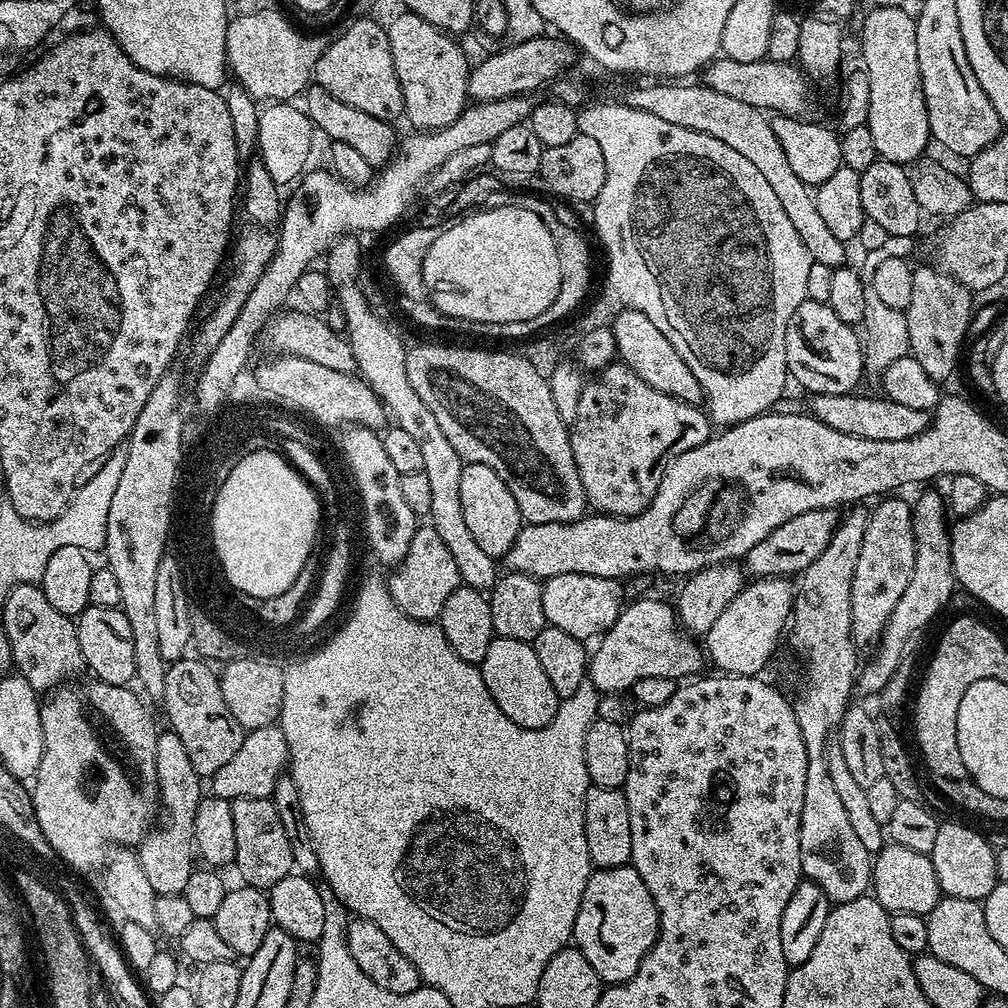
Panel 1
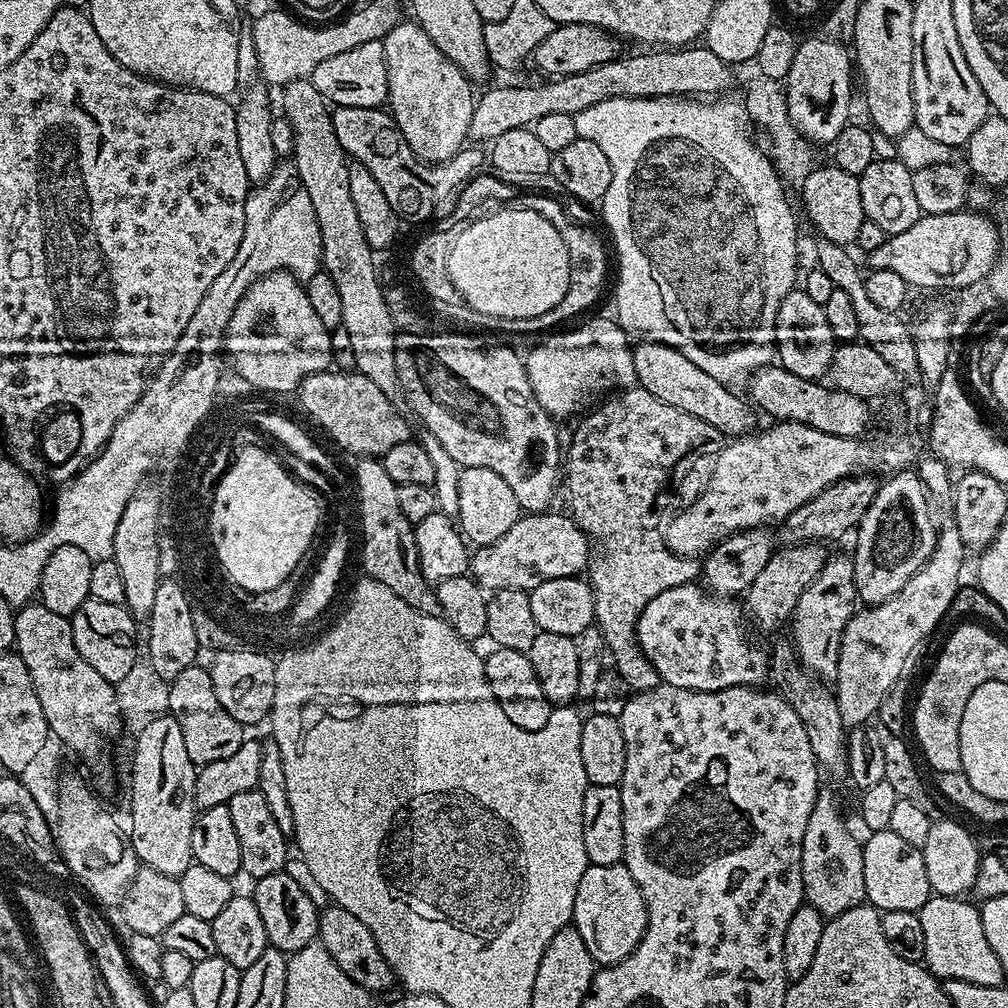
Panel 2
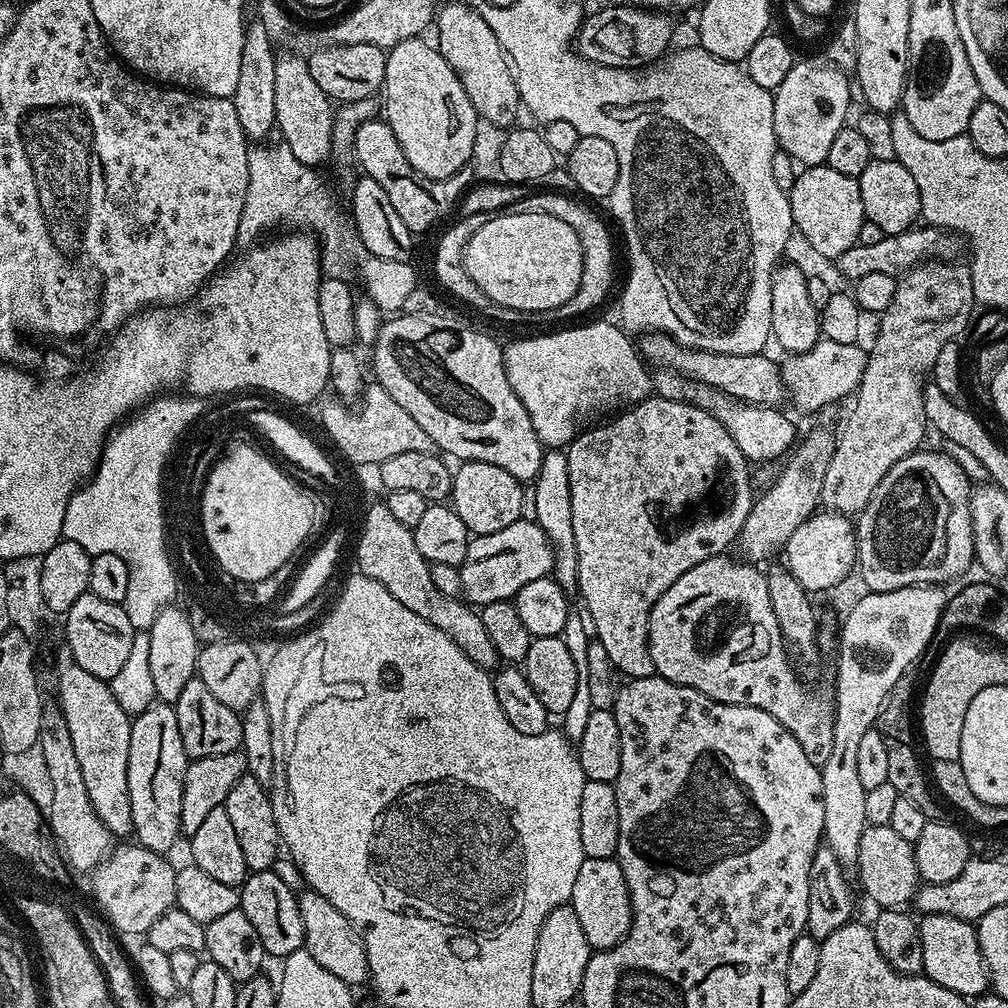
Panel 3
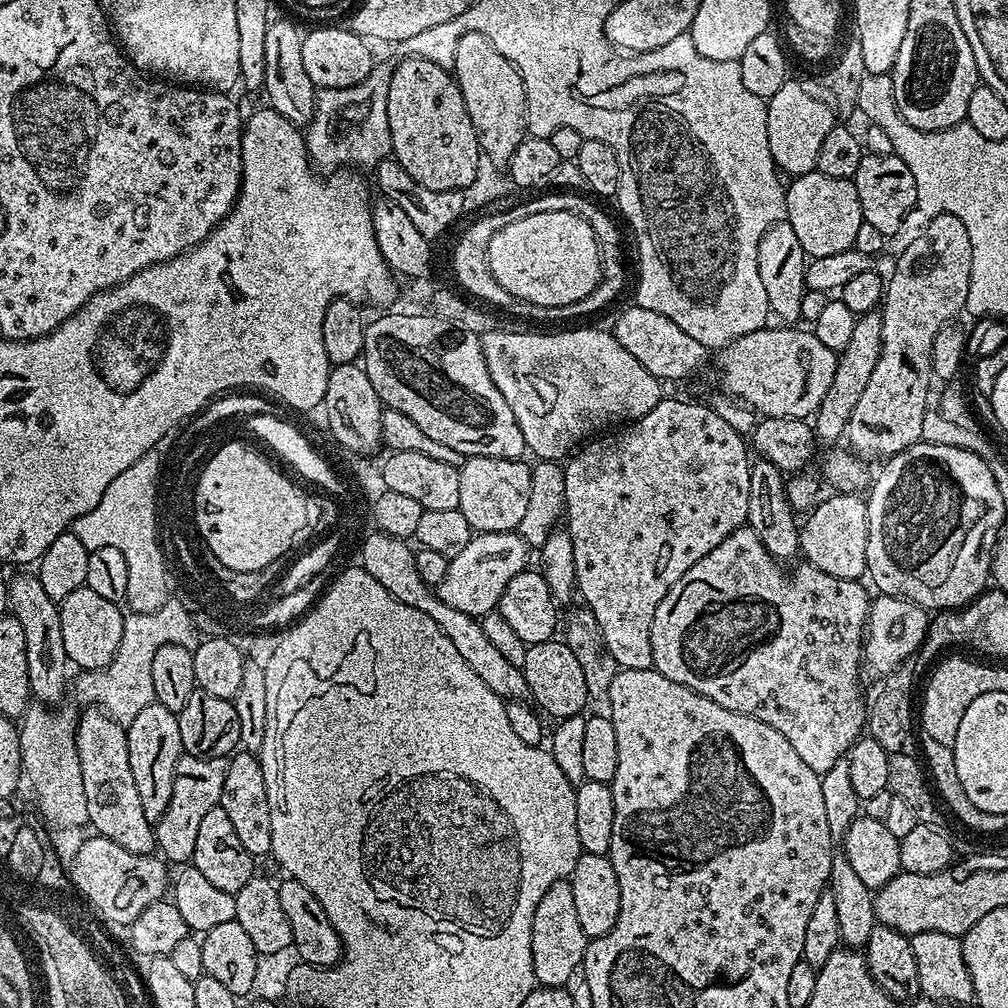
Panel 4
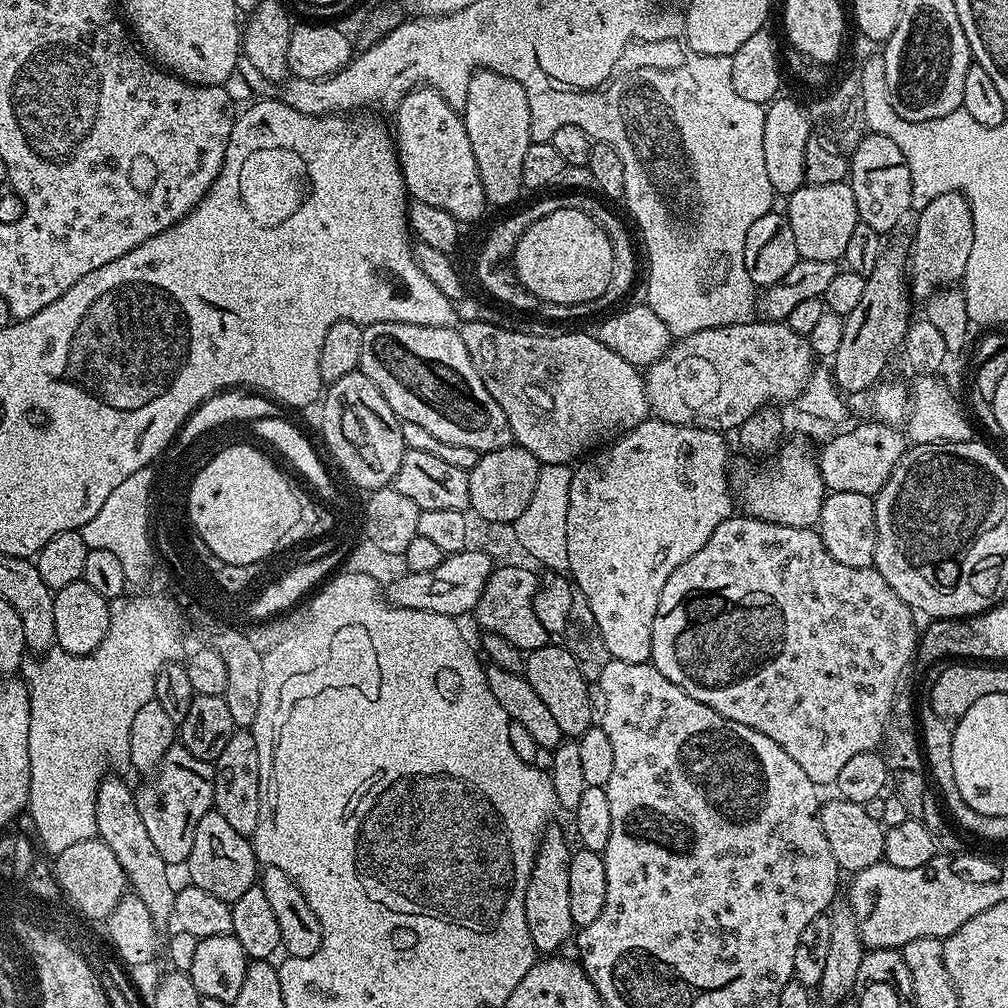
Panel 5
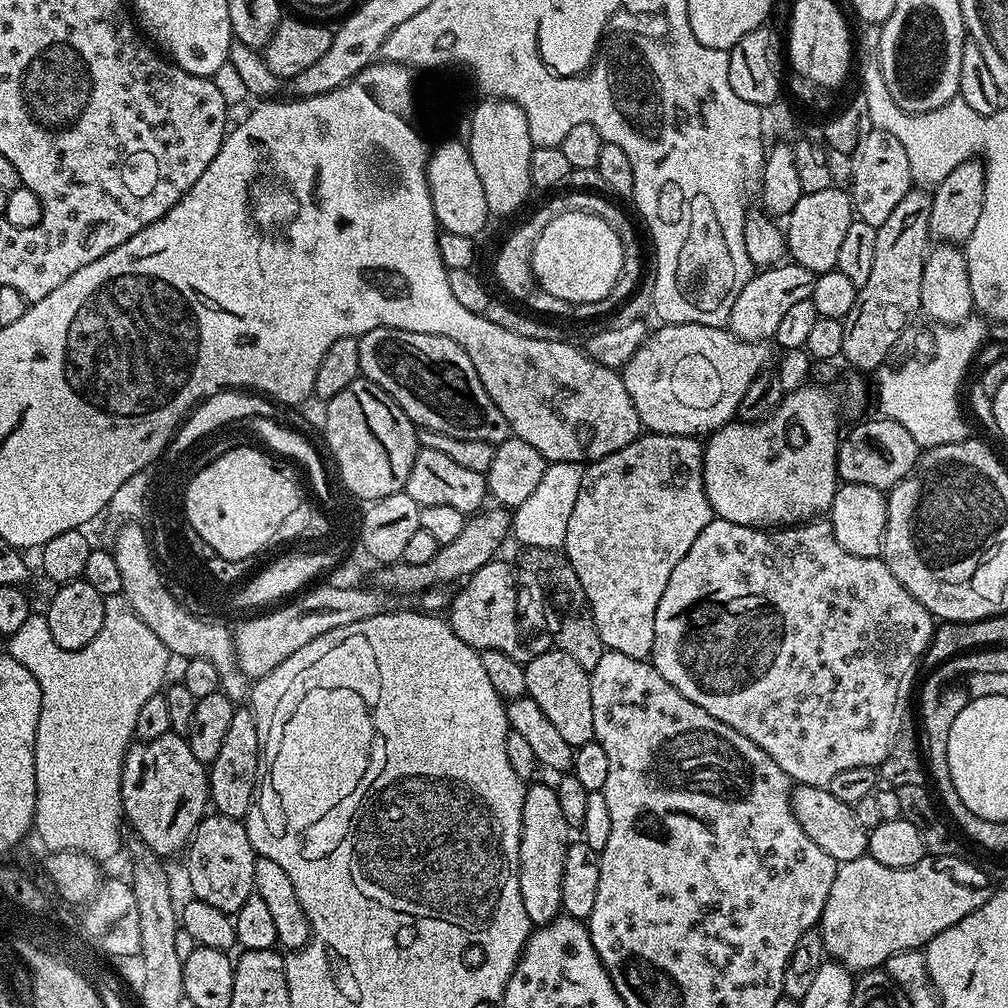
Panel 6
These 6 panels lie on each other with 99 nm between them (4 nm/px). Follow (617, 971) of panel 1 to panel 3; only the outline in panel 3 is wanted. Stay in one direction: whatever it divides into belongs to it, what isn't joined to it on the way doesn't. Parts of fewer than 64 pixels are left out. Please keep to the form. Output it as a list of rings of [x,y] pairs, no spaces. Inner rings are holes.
[[[586,858],[578,870],[578,879],[574,882],[570,903],[574,914],[578,914],[578,923],[582,925],[582,934],[586,934],[586,942],[593,950],[612,948],[630,930],[632,925],[630,890],[626,886],[622,866],[615,858]]]

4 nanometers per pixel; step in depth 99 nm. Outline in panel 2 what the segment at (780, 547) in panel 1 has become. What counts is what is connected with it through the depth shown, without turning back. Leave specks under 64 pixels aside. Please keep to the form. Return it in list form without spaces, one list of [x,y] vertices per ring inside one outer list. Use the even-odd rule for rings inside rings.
[[[865,474],[862,476],[848,476],[845,480],[840,480],[836,484],[831,484],[826,490],[822,490],[822,494],[818,494],[810,502],[806,502],[802,506],[798,506],[798,510],[791,512],[788,517],[779,525],[780,536],[778,532],[778,540],[781,545],[795,546],[798,544],[806,544],[809,542],[825,542],[824,540],[836,540],[839,536],[844,536],[853,531],[859,525],[860,520],[866,514],[866,510],[870,506],[870,502],[874,502],[878,480],[875,475]]]

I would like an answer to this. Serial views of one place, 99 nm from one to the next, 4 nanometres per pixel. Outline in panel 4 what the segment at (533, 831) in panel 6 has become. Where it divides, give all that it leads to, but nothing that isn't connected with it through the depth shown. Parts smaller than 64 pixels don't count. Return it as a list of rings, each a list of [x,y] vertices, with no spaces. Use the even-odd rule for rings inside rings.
[[[559,880],[542,894],[538,906],[534,906],[532,923],[532,961],[537,985],[546,988],[564,988],[572,975],[584,963],[584,948],[589,937],[584,935],[578,923],[578,913],[574,906],[572,885],[568,880]]]

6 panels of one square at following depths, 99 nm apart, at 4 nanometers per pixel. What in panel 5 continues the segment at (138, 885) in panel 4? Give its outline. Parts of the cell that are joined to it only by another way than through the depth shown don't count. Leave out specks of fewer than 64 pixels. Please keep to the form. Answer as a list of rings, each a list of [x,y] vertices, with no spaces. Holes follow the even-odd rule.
[[[99,838],[74,842],[74,846],[66,846],[66,850],[55,853],[54,875],[64,895],[68,897],[69,905],[77,913],[84,912],[85,921],[107,921],[130,888],[128,875],[122,870],[122,862],[114,858],[114,850],[110,850],[110,846],[106,846]]]

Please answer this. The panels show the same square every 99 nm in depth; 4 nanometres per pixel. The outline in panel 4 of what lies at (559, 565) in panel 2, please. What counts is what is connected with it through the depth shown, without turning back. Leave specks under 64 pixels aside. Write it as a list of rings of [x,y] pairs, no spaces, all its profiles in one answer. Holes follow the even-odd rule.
[[[517,531],[514,532],[477,532],[459,554],[454,554],[448,561],[446,578],[435,585],[436,597],[454,610],[474,617],[485,616],[488,612],[499,609],[502,590],[519,572],[529,567],[527,544]]]

